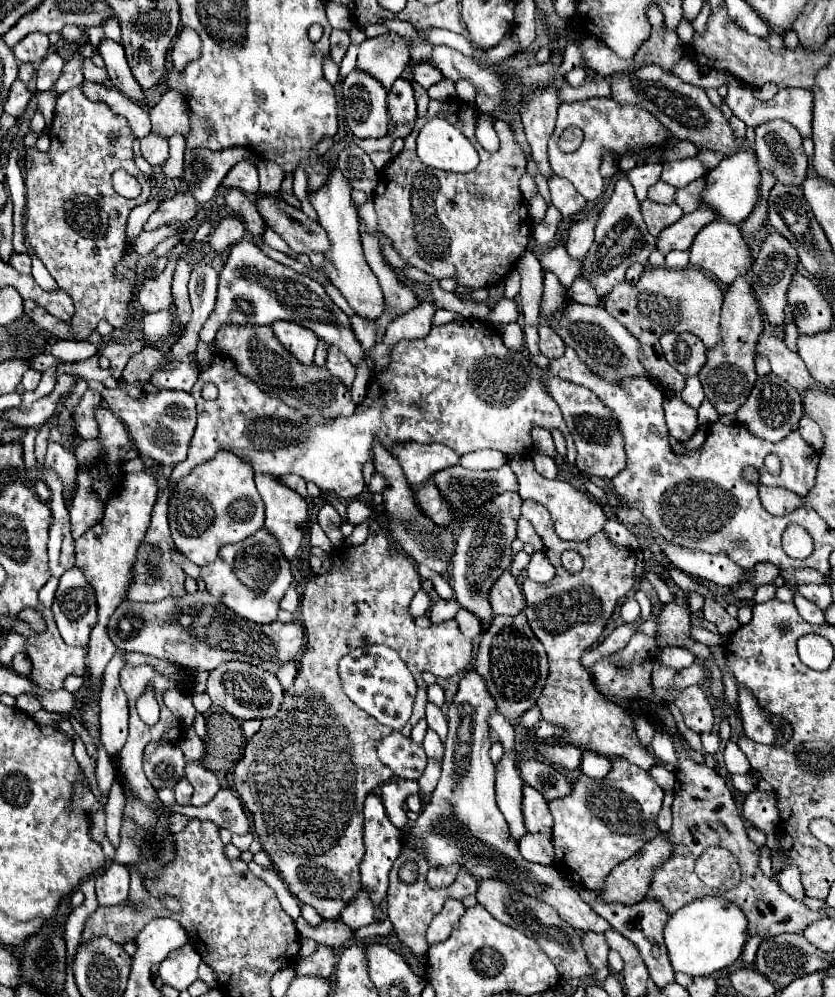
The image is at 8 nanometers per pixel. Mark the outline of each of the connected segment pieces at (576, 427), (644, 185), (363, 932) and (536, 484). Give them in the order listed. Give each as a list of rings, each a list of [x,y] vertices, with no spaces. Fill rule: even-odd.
[[[545,373],[541,377],[541,385],[561,407],[563,419],[565,419],[569,433],[577,447],[577,467],[583,473],[601,477],[605,481],[611,481],[615,477],[615,473],[621,473],[621,469],[625,469],[625,461],[627,461],[625,441],[621,439],[621,429],[617,425],[617,419],[613,417],[613,413],[609,413],[607,405],[597,395],[593,395],[589,389],[579,387],[575,383],[569,383],[569,381],[549,375],[549,373]]]
[[[643,163],[643,165],[633,167],[633,169],[627,173],[627,179],[631,181],[639,203],[645,201],[647,189],[649,189],[653,183],[657,183],[659,177],[661,177],[661,163]]]
[[[383,899],[381,909],[383,909],[385,920],[381,923],[372,923],[368,926],[355,930],[353,938],[363,940],[365,938],[368,939],[376,936],[387,937],[393,932],[393,925],[387,916],[387,899]]]
[[[511,453],[507,457],[509,467],[513,469],[513,473],[519,479],[519,495],[523,499],[533,499],[537,503],[541,503],[543,507],[547,507],[547,511],[553,517],[555,523],[555,531],[561,539],[565,541],[585,541],[589,537],[593,537],[595,533],[599,533],[603,529],[605,523],[605,513],[603,507],[599,503],[595,503],[593,499],[589,499],[585,493],[581,493],[579,489],[575,489],[571,483],[567,481],[551,481],[541,477],[535,469],[533,469],[533,461],[531,457],[521,457],[517,453]]]

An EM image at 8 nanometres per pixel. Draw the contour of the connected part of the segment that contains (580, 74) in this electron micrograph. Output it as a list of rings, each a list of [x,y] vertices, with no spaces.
[[[577,67],[577,69],[569,71],[565,79],[567,79],[567,83],[569,83],[571,87],[581,87],[581,85],[585,83],[585,77],[587,77],[587,71],[585,71],[585,69],[579,69],[579,67]]]

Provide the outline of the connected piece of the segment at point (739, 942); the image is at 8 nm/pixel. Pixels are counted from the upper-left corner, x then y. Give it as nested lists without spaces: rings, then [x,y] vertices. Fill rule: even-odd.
[[[721,897],[697,899],[677,913],[669,915],[669,921],[663,929],[665,947],[673,971],[687,973],[691,977],[707,977],[715,971],[731,967],[743,951],[745,945],[745,915],[731,901]]]

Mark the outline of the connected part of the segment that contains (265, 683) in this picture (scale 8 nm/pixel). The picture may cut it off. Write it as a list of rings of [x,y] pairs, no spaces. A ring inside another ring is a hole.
[[[237,661],[223,663],[213,673],[209,673],[207,695],[211,697],[213,705],[223,707],[227,713],[237,717],[239,721],[275,717],[283,703],[283,687],[275,675],[259,667],[253,667],[249,663],[237,663]]]

